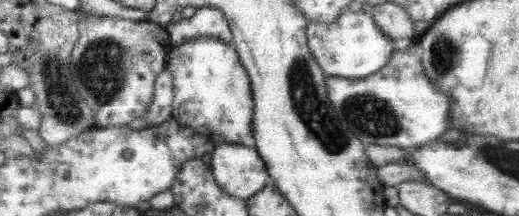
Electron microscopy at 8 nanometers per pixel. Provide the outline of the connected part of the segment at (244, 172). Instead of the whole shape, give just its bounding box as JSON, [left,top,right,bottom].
[207,145,269,200]

